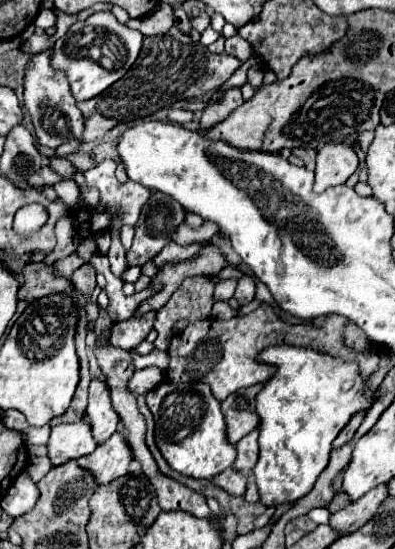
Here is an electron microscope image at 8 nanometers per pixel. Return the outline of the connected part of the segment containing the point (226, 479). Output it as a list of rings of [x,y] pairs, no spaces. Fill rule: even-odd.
[[[229,467],[221,475],[215,475],[213,483],[223,487],[225,491],[229,491],[233,495],[243,495],[245,493],[245,485],[247,485],[247,477],[241,471],[233,471],[233,467]]]

